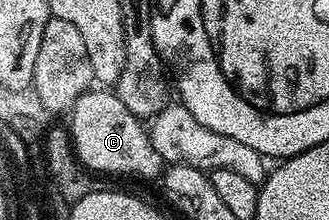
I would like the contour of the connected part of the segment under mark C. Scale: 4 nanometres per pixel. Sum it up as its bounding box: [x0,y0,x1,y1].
[68,86,164,177]

